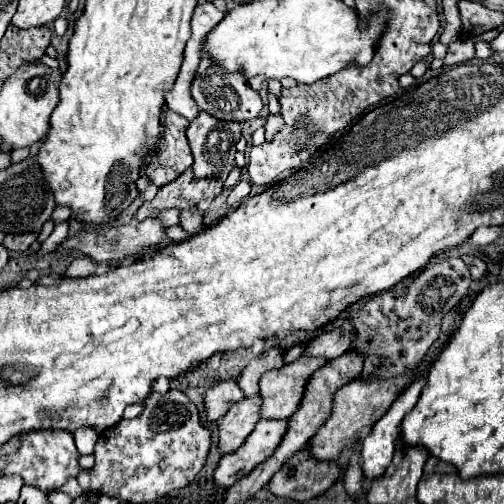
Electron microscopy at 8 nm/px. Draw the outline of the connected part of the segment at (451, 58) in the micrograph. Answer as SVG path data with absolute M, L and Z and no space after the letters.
M456 40L456 42L448 44L444 64L456 66L462 62L470 62L472 58L474 58L474 42L472 40Z

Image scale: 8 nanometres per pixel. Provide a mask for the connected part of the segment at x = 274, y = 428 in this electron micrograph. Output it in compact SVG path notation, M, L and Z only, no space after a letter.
M260 420L260 424L254 426L252 434L236 452L220 458L214 470L214 484L228 488L246 476L256 464L272 456L272 448L280 444L280 432L284 432L284 420Z

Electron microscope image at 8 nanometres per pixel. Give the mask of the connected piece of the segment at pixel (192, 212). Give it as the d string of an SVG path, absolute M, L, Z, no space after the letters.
M190 208L190 210L182 210L180 214L180 226L188 232L188 234L196 234L204 228L204 222L202 222L202 212L198 208Z

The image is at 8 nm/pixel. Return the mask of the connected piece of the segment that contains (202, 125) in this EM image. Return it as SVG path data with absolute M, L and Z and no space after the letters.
M200 112L196 116L196 120L190 122L188 130L188 142L190 142L190 150L194 156L194 178L208 178L208 180L226 180L228 174L234 168L234 154L236 154L236 142L240 140L242 132L240 132L240 124L238 122L222 122L216 120L212 116L208 116L206 112Z

